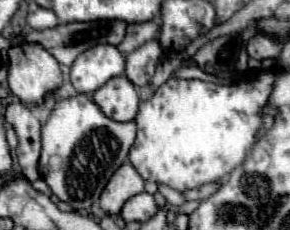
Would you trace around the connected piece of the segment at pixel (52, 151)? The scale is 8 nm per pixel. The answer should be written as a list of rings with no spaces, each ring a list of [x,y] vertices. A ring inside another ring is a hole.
[[[77,94],[57,102],[41,130],[43,150],[39,160],[39,174],[59,200],[81,212],[89,210],[91,204],[99,200],[115,168],[125,162],[133,142],[135,122],[115,122],[107,118],[91,98]]]

